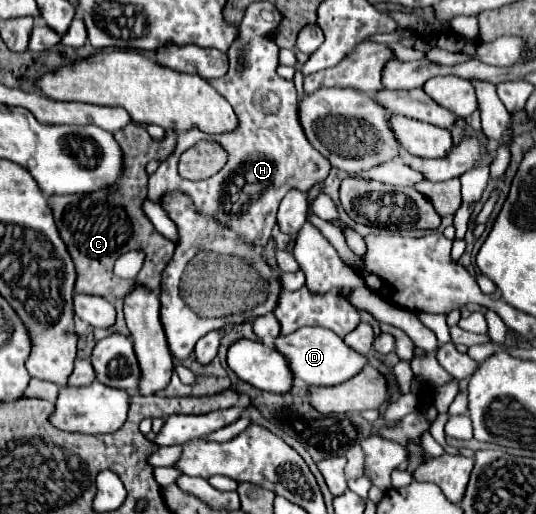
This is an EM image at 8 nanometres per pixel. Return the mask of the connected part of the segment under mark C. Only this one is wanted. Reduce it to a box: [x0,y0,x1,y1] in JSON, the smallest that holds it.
[49,122,177,298]

